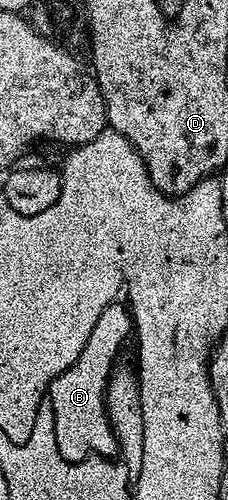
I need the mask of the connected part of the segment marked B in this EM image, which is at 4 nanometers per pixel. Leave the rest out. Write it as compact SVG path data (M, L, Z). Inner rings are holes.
M122 300L110 302L108 308L100 312L100 320L96 320L88 344L84 344L84 352L80 352L77 360L50 383L48 404L54 417L56 444L64 460L83 462L85 458L114 458L119 453L118 441L106 411L106 389L110 373L119 361L118 353L129 338L131 341L134 329L131 307Z

